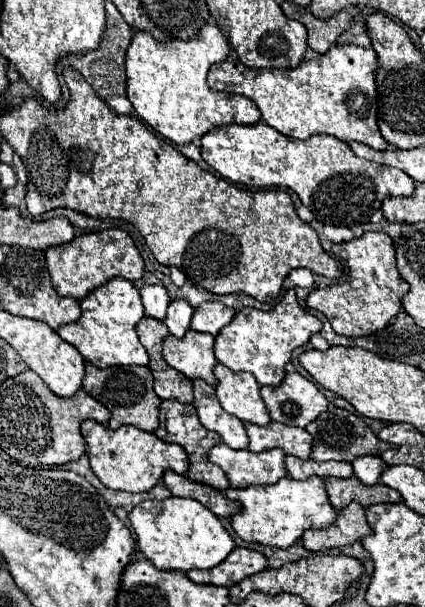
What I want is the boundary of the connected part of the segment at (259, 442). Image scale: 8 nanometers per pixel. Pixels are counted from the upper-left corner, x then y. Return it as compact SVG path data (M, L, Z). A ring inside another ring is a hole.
M269 422L267 426L245 424L249 436L249 450L263 452L271 448L281 448L285 454L307 460L311 456L311 434L305 428L287 426L281 422Z

